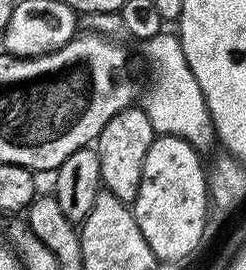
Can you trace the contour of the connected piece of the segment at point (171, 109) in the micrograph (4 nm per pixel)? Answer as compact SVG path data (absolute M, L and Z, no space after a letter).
M163 31L145 41L144 49L147 59L154 64L154 82L147 93L145 90L141 94L140 107L148 115L148 123L152 123L155 134L179 137L199 151L213 146L215 132L212 115L208 111L204 91L200 91L200 83L196 83L196 75L192 75L188 59L184 59L182 44L178 42L177 36L173 32Z

